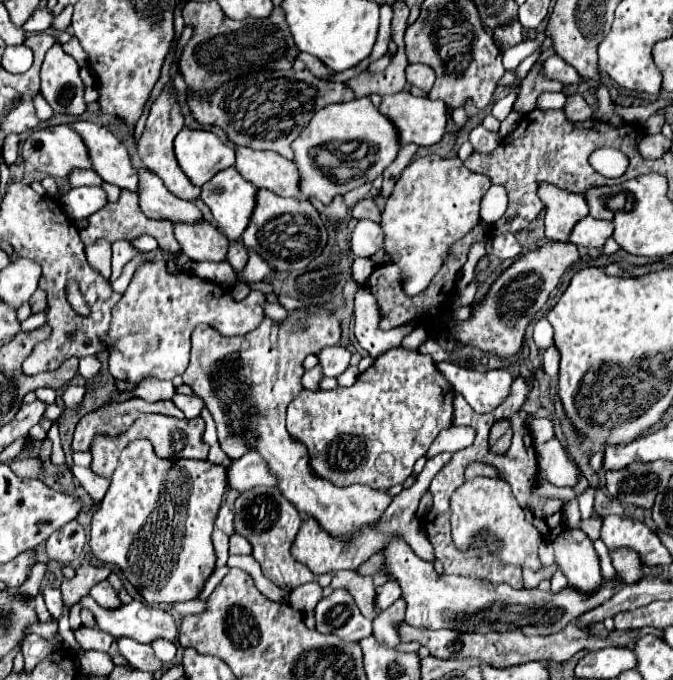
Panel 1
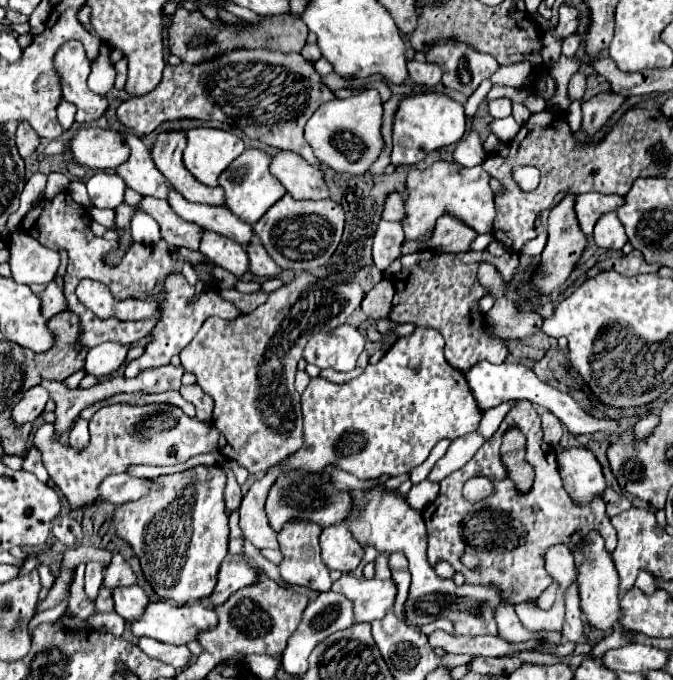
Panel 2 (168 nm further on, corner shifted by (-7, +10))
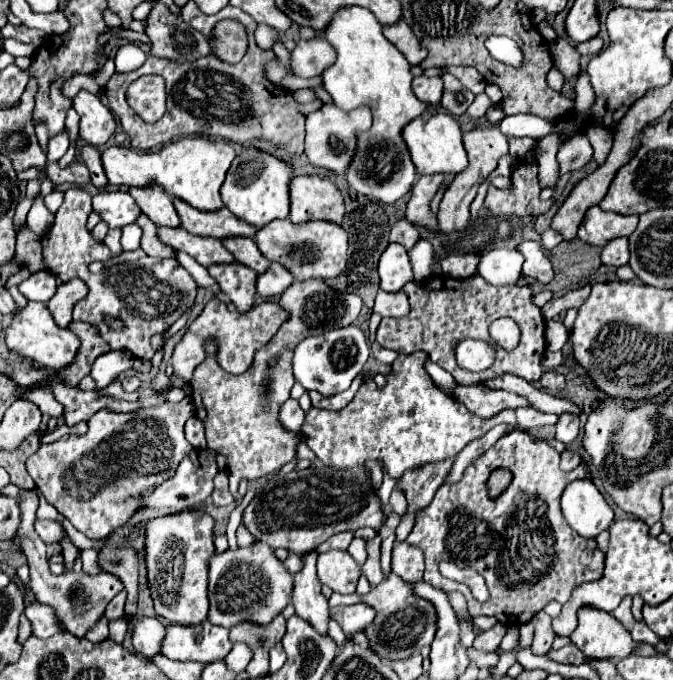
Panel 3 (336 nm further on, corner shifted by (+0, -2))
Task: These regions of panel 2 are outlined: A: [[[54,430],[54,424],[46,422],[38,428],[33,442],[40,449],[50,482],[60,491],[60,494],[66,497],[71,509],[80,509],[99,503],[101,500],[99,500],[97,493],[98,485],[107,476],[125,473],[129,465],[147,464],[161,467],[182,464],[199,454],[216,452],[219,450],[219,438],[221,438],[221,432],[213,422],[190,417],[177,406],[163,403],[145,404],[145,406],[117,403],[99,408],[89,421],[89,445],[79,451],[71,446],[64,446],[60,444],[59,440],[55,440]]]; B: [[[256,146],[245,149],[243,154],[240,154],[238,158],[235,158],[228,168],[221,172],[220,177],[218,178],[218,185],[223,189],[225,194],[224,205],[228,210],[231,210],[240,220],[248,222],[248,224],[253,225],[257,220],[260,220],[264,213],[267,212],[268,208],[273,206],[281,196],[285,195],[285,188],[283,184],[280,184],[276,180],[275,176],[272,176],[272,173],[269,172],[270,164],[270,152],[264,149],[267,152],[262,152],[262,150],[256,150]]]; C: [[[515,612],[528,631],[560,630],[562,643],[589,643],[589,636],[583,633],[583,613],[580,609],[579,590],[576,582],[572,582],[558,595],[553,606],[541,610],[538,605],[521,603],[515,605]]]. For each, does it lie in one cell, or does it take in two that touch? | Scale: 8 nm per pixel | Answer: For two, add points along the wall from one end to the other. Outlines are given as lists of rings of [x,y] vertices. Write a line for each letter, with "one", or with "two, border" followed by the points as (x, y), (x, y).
A: one
B: one
C: two, border (561, 595), (564, 603), (564, 617), (561, 630)

